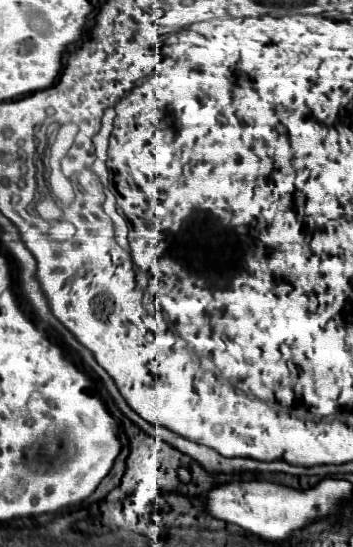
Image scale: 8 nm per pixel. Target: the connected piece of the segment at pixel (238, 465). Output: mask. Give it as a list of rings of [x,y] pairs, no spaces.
[[[125,398],[119,402],[123,406],[119,406],[119,410],[131,418],[141,430],[145,430],[147,434],[155,436],[157,440],[161,442],[167,442],[171,444],[173,448],[181,450],[183,454],[189,454],[191,458],[195,458],[205,470],[209,472],[289,472],[289,474],[311,474],[311,468],[303,468],[303,466],[291,466],[287,462],[261,462],[261,460],[255,460],[255,458],[225,458],[221,454],[217,454],[213,448],[209,446],[203,446],[203,444],[197,444],[197,442],[191,442],[167,428],[157,428],[153,426],[151,422],[143,420],[127,402]]]

